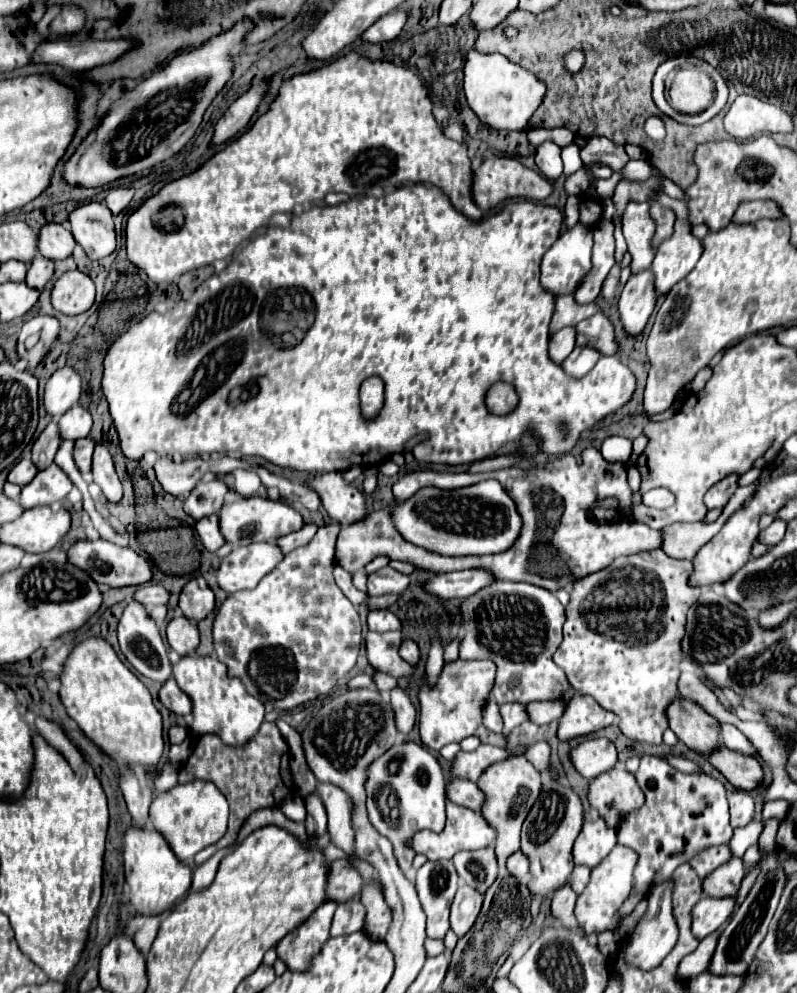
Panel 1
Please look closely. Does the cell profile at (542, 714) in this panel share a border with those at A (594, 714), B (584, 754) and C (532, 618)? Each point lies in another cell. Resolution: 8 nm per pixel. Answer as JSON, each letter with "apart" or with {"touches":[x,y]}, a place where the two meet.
{"A":{"touches":[564,709]},"B":"apart","C":{"touches":[543,700]}}

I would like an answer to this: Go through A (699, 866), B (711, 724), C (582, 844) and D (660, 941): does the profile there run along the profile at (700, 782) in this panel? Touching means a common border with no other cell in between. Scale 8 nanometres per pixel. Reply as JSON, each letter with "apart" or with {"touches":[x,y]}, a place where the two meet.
{"A":{"touches":[706,847]},"B":"apart","C":{"touches":[615,836]},"D":{"touches":[658,885]}}

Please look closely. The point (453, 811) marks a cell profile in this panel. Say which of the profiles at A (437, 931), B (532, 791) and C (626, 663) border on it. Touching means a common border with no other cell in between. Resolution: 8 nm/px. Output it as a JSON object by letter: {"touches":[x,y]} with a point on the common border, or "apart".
{"A":{"touches":[439,859]},"B":{"touches":[489,825]},"C":"apart"}

